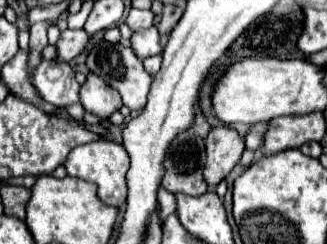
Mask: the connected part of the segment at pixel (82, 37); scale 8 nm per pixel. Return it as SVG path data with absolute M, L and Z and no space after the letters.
M64 30L56 42L56 60L58 62L70 62L74 56L78 56L84 46L88 44L88 34L84 30Z

